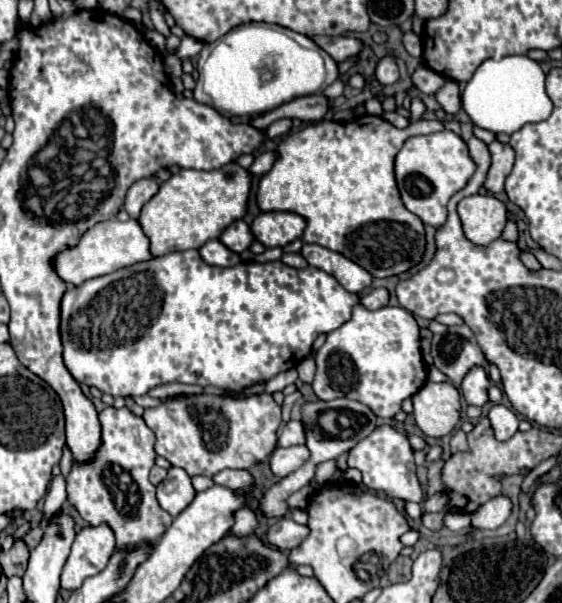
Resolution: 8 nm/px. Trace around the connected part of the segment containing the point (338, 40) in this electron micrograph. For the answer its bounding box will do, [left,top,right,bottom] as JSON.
[312,36,362,62]

